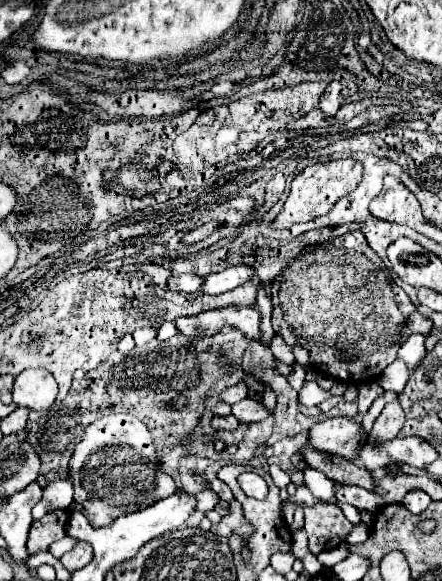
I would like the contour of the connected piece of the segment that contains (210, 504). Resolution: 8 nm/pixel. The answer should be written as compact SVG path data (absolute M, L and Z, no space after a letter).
M211 489L197 493L195 498L197 500L196 510L201 512L213 510L220 499L219 495Z

